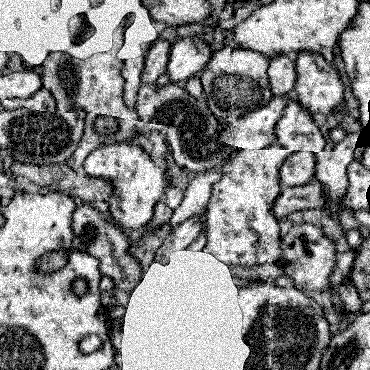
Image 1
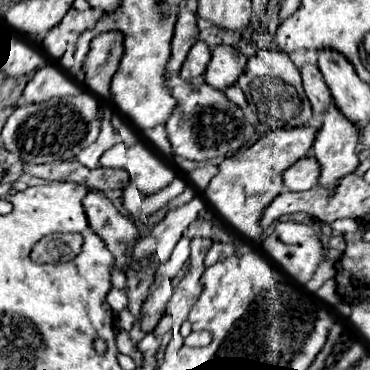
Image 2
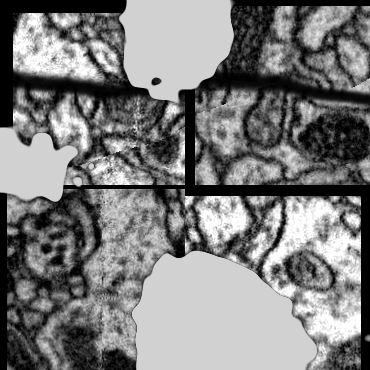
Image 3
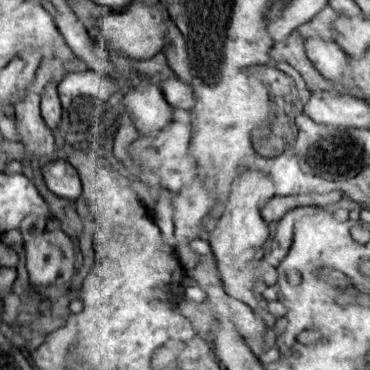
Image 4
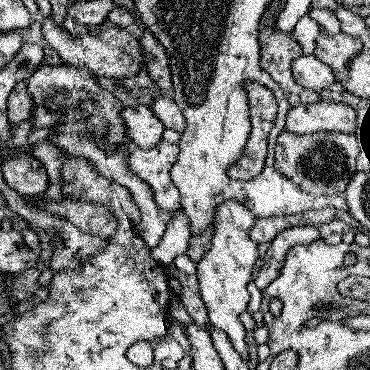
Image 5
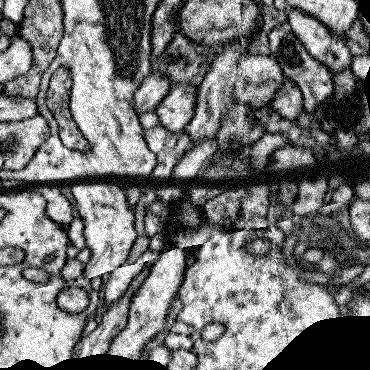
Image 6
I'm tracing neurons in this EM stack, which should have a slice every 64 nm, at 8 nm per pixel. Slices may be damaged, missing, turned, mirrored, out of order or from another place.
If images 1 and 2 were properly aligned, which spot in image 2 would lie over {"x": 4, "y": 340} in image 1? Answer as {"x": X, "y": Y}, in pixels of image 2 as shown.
{"x": 9, "y": 326}

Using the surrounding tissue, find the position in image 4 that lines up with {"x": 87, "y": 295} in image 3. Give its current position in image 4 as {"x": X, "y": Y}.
{"x": 86, "y": 310}

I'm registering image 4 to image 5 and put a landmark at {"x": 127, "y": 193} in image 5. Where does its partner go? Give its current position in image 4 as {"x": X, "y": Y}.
{"x": 137, "y": 181}

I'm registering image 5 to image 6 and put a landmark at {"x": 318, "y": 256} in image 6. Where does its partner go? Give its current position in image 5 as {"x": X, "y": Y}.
{"x": 24, "y": 299}

